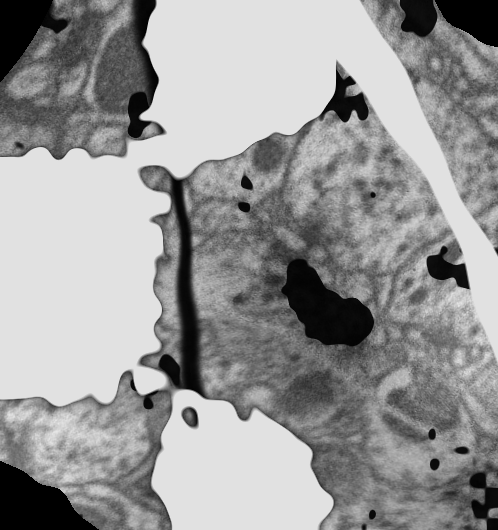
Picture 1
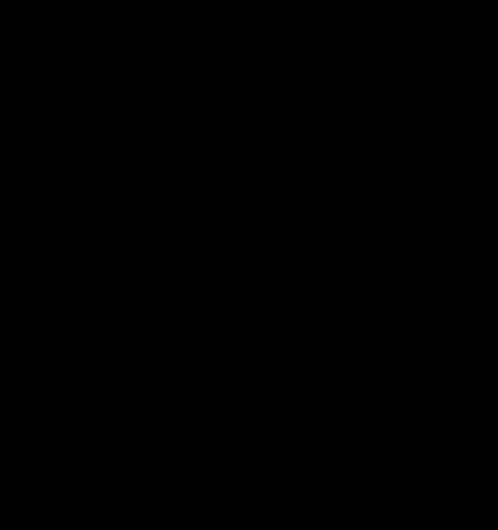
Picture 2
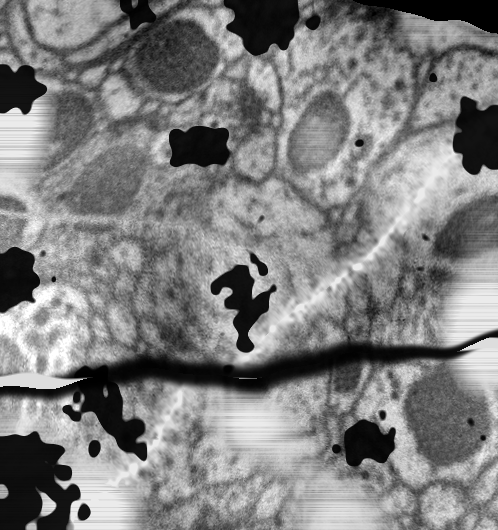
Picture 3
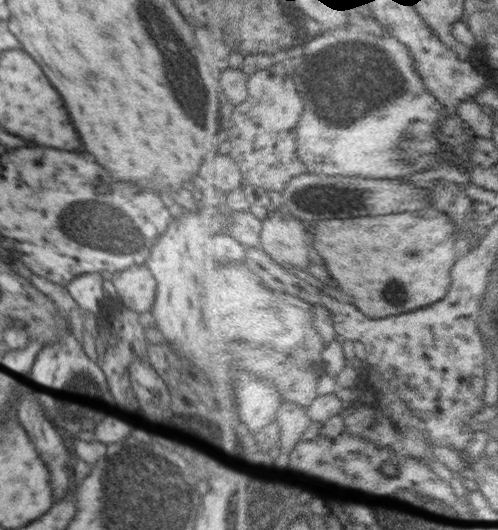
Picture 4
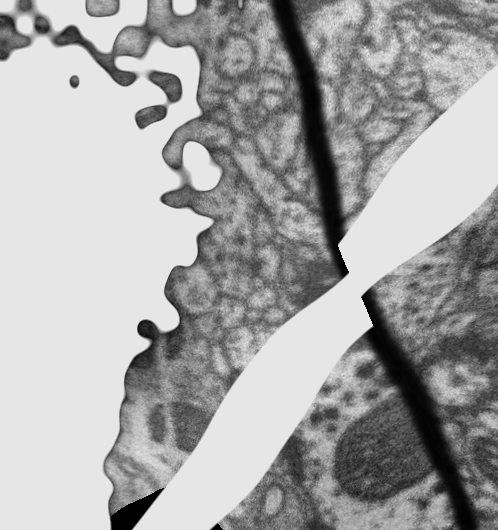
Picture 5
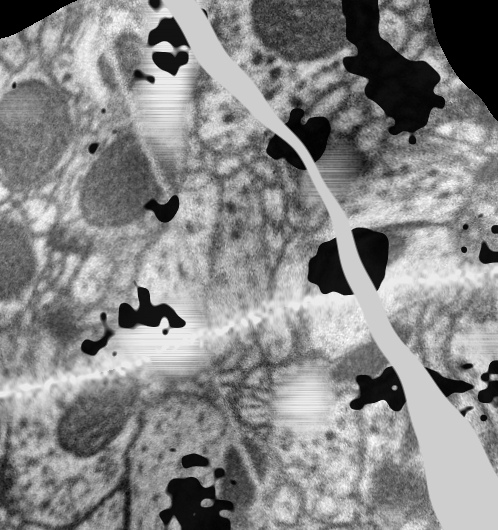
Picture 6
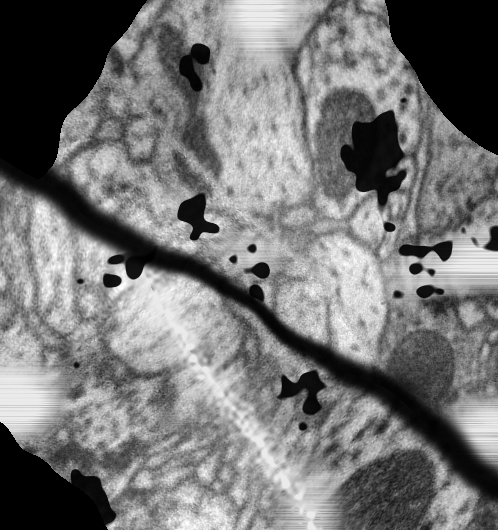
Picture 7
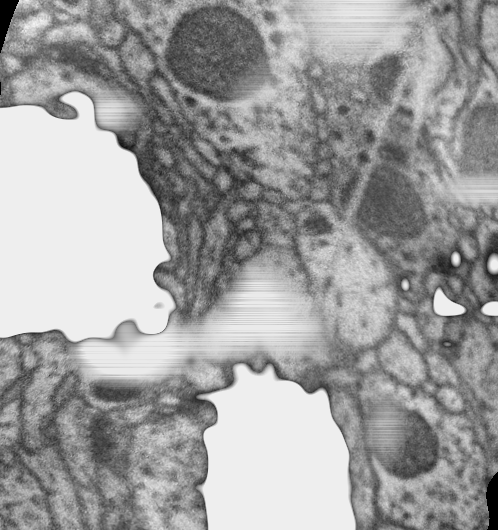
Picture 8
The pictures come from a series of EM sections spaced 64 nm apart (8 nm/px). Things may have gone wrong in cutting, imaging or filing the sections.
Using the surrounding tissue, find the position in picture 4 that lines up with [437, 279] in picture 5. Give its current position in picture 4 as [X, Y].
[461, 340]

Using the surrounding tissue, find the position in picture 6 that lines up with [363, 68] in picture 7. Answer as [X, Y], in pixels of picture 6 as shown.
[58, 474]

